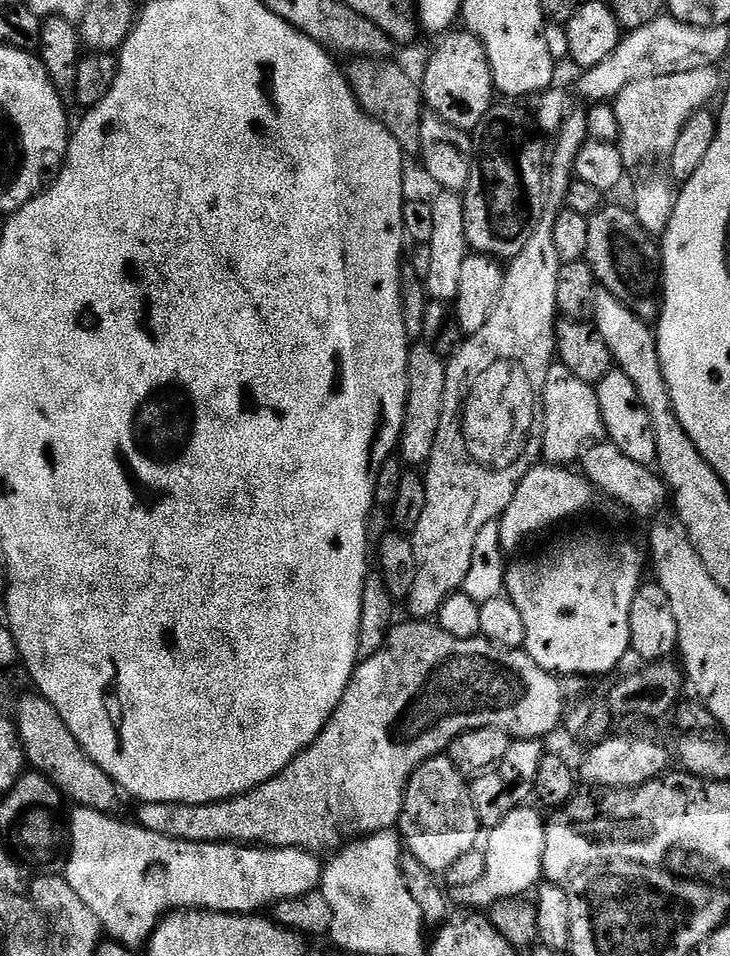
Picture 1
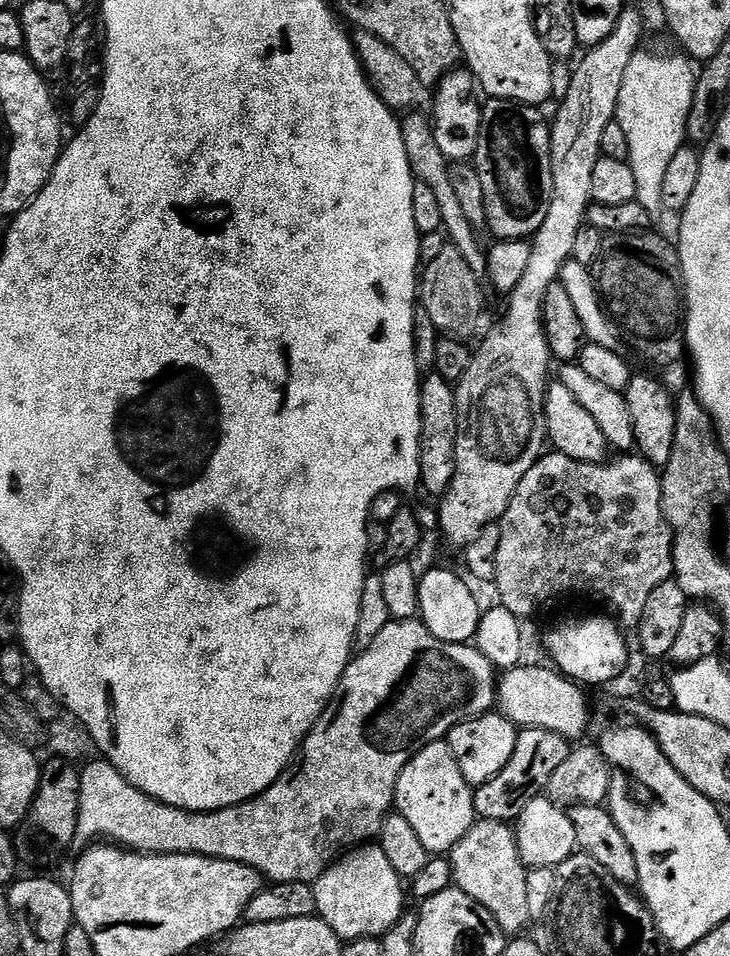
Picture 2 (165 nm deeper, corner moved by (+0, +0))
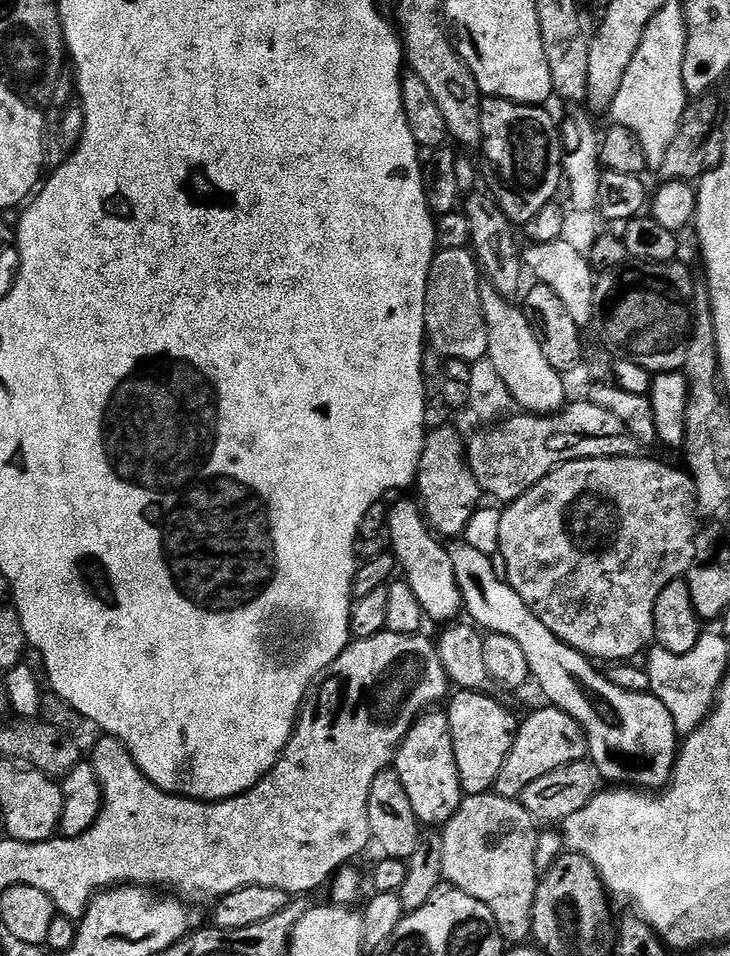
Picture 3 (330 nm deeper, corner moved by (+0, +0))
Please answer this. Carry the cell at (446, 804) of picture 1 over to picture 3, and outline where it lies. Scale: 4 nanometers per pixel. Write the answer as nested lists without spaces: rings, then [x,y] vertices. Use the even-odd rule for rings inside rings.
[[[429,710],[416,719],[396,751],[394,771],[402,778],[402,787],[421,825],[443,826],[454,818],[465,795],[460,788],[458,764],[454,762],[454,738],[450,738],[447,711]]]

